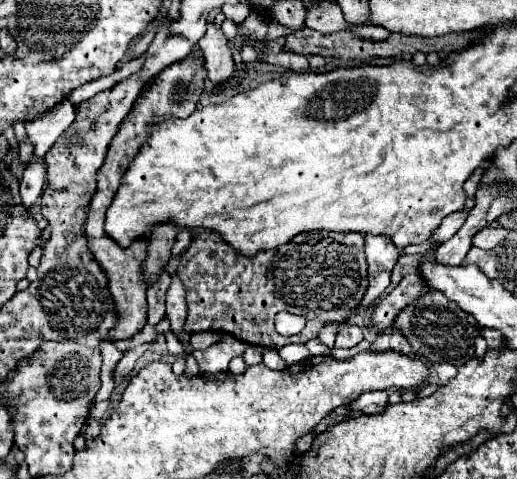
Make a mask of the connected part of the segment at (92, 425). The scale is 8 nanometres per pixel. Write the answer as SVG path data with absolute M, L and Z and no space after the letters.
M89 417L82 429L82 433L86 439L95 439L100 434L100 430L100 423L94 418Z

